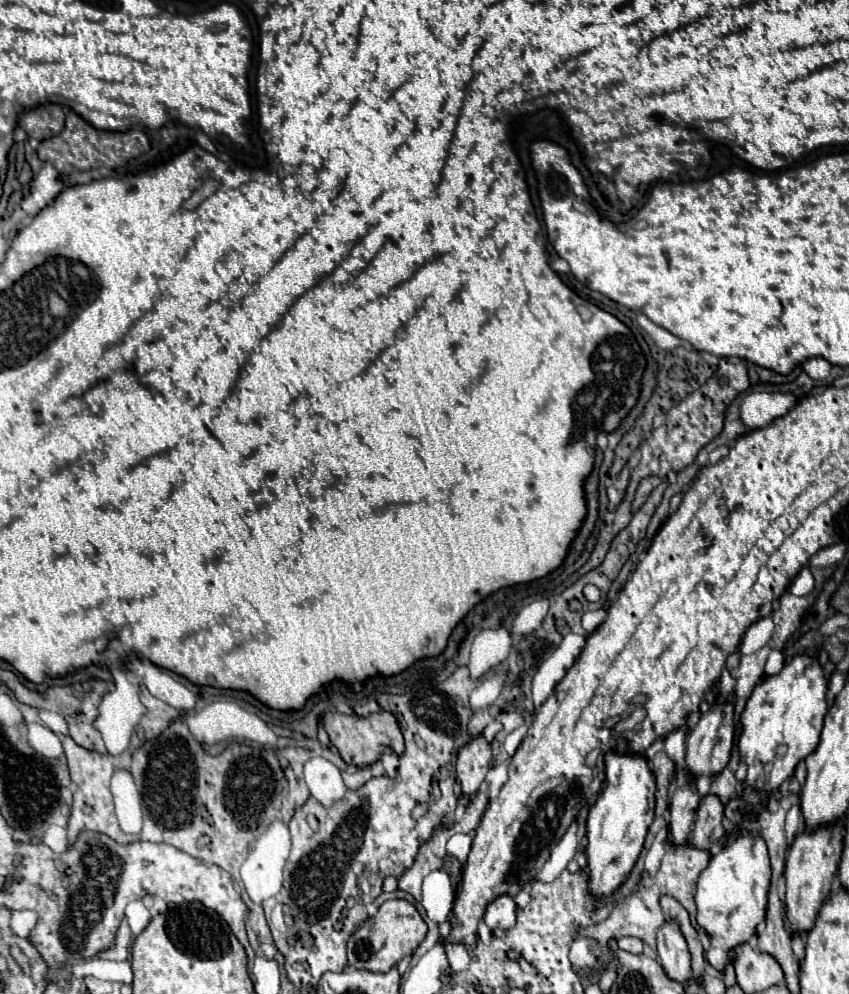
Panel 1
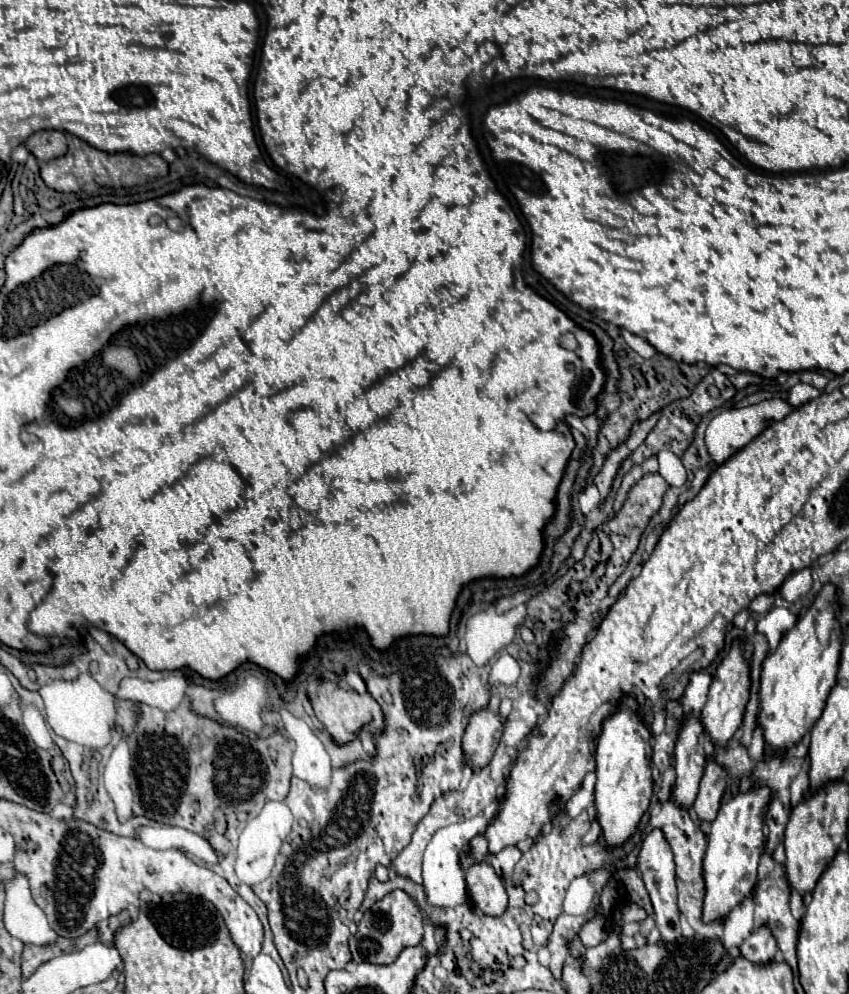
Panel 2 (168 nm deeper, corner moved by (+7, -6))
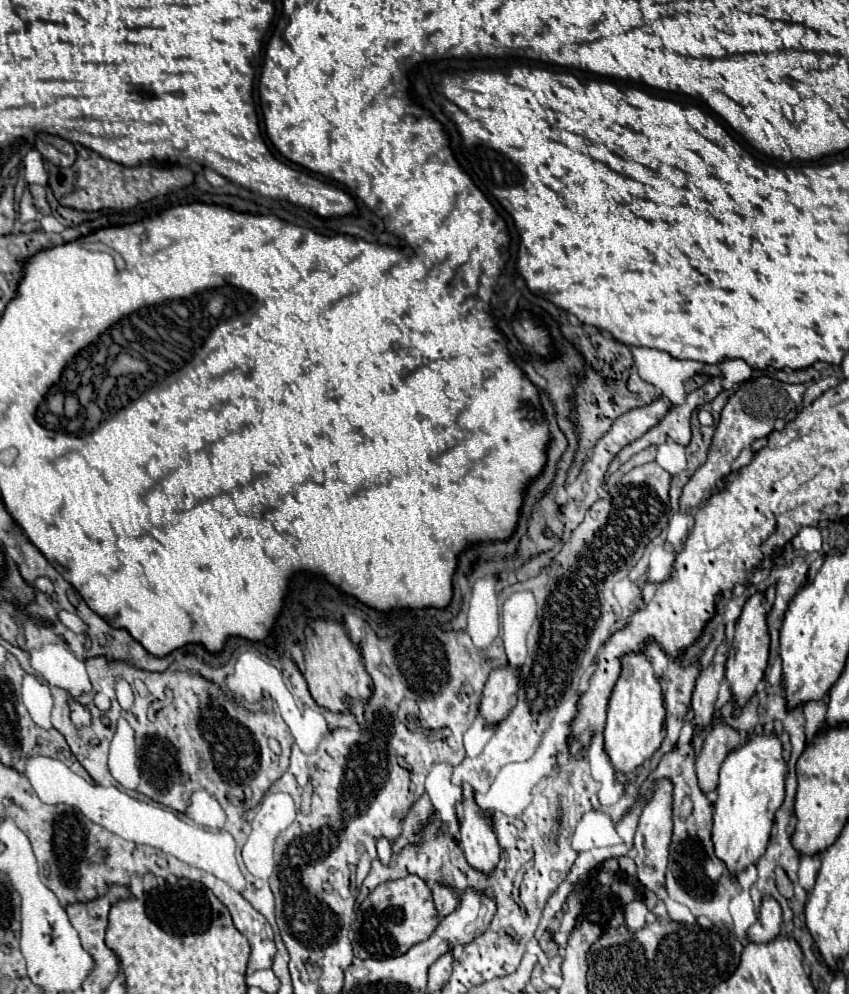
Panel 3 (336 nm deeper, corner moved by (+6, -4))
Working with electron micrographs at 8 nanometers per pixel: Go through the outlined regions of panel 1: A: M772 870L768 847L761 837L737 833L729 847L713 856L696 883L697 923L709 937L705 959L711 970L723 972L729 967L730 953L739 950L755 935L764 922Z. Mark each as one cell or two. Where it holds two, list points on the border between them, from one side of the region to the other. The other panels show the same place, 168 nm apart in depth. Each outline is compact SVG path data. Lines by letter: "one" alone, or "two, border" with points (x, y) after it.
A: one

